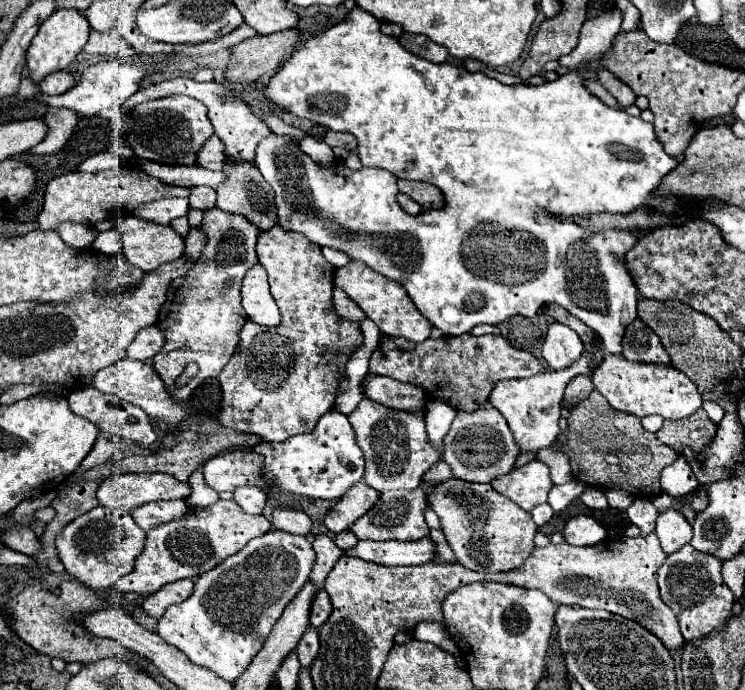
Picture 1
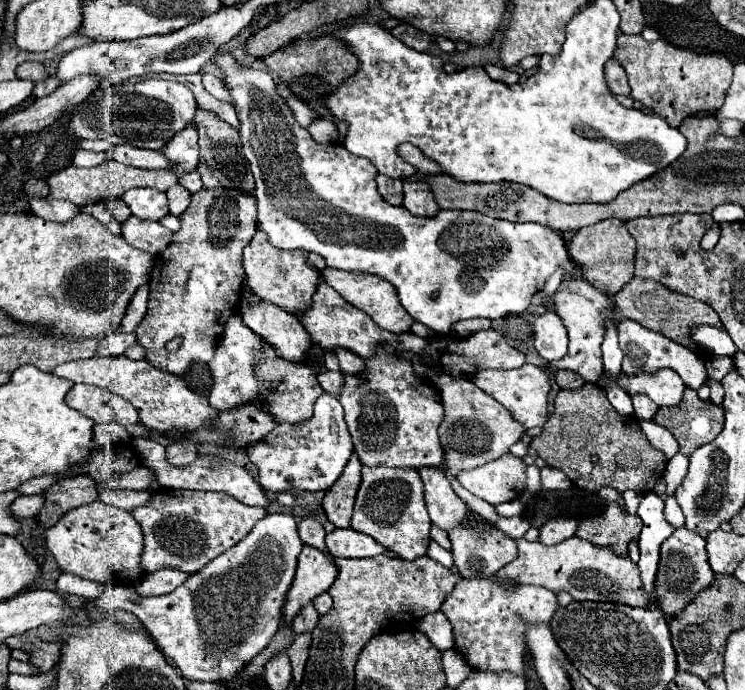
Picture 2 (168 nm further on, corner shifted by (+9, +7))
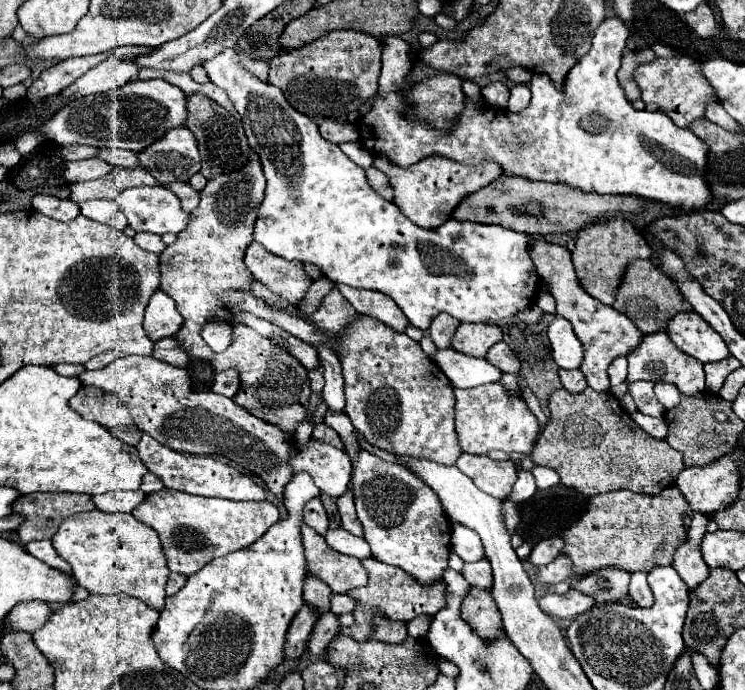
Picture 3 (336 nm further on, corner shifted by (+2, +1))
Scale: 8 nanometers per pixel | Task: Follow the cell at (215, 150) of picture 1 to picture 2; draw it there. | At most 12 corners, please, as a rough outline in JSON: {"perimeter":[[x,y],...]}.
{"perimeter":[[186,127],[164,147],[176,173],[198,165],[198,133]]}

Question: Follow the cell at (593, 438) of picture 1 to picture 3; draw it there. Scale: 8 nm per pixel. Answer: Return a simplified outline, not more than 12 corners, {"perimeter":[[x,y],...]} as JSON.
{"perimeter":[[609,391],[549,397],[531,459],[585,497],[675,485],[683,455]]}

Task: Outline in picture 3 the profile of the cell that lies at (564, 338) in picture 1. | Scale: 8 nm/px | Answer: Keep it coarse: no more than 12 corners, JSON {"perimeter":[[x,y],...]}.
{"perimeter":[[563,317],[547,329],[553,359],[561,369],[583,363],[583,345]]}

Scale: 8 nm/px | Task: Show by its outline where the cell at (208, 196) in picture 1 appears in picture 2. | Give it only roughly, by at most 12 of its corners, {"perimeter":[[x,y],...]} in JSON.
{"perimeter":[[198,171],[180,175],[178,183],[190,193],[204,187]]}

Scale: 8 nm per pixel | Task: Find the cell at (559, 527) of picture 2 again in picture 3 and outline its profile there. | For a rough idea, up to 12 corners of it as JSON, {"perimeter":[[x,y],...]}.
{"perimeter":[[543,539],[531,549],[527,561],[547,565],[563,549],[563,539]]}

